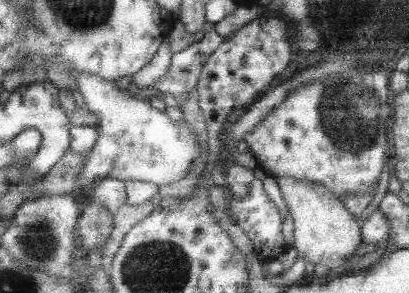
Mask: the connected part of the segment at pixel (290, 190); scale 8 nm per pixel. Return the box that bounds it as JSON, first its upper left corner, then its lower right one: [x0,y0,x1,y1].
[277,177,364,271]

